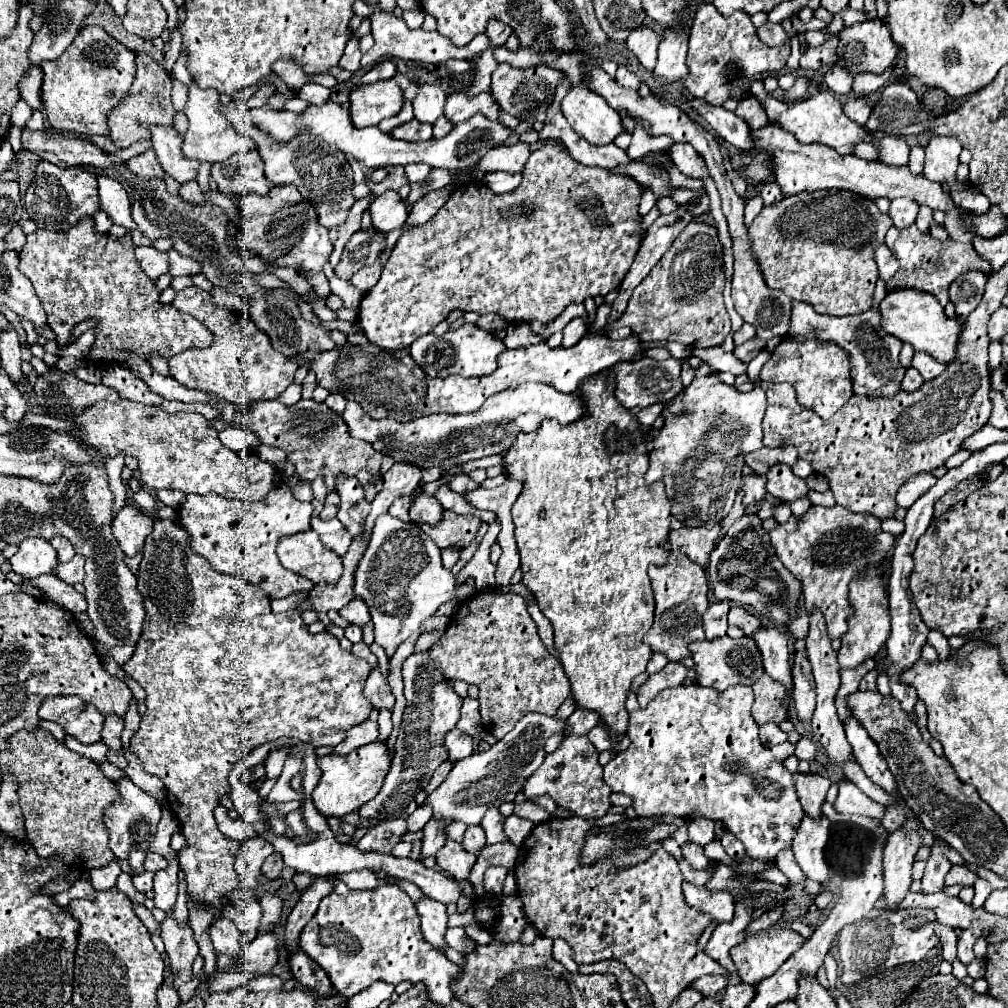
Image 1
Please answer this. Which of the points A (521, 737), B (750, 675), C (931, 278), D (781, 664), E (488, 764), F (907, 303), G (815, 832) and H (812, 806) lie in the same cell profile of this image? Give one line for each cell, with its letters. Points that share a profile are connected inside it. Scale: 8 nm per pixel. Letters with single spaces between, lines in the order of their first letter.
A E
B
C
D
F
G
H

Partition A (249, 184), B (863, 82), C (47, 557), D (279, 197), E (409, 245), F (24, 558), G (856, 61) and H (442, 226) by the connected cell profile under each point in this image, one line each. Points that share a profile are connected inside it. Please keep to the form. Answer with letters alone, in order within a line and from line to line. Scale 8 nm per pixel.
A
B
C F
D
E H
G

